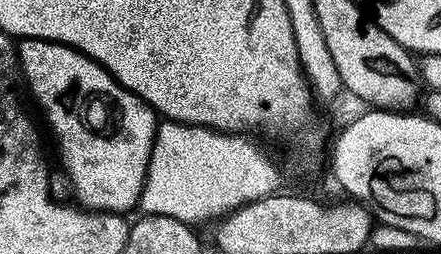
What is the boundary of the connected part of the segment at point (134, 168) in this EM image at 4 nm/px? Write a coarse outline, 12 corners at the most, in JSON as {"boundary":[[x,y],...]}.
{"boundary":[[21,39],[80,192],[140,193],[152,107],[98,62]]}

